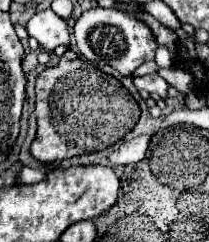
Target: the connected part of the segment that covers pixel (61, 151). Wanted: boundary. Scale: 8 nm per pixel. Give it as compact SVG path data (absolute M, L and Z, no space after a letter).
M71 49L61 57L57 67L39 73L35 91L37 135L31 143L31 155L41 163L103 151L121 141L139 119L139 105L131 93L115 77L81 59Z

